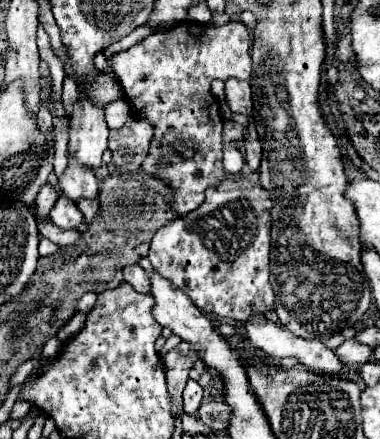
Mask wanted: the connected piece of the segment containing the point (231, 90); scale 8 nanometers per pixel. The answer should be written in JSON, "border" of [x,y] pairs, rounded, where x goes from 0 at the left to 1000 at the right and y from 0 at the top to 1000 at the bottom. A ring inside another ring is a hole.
{"border":[[[621,178],[595,182],[589,214],[611,255],[647,260],[647,264],[663,255],[663,210],[653,182],[621,182]]]}

